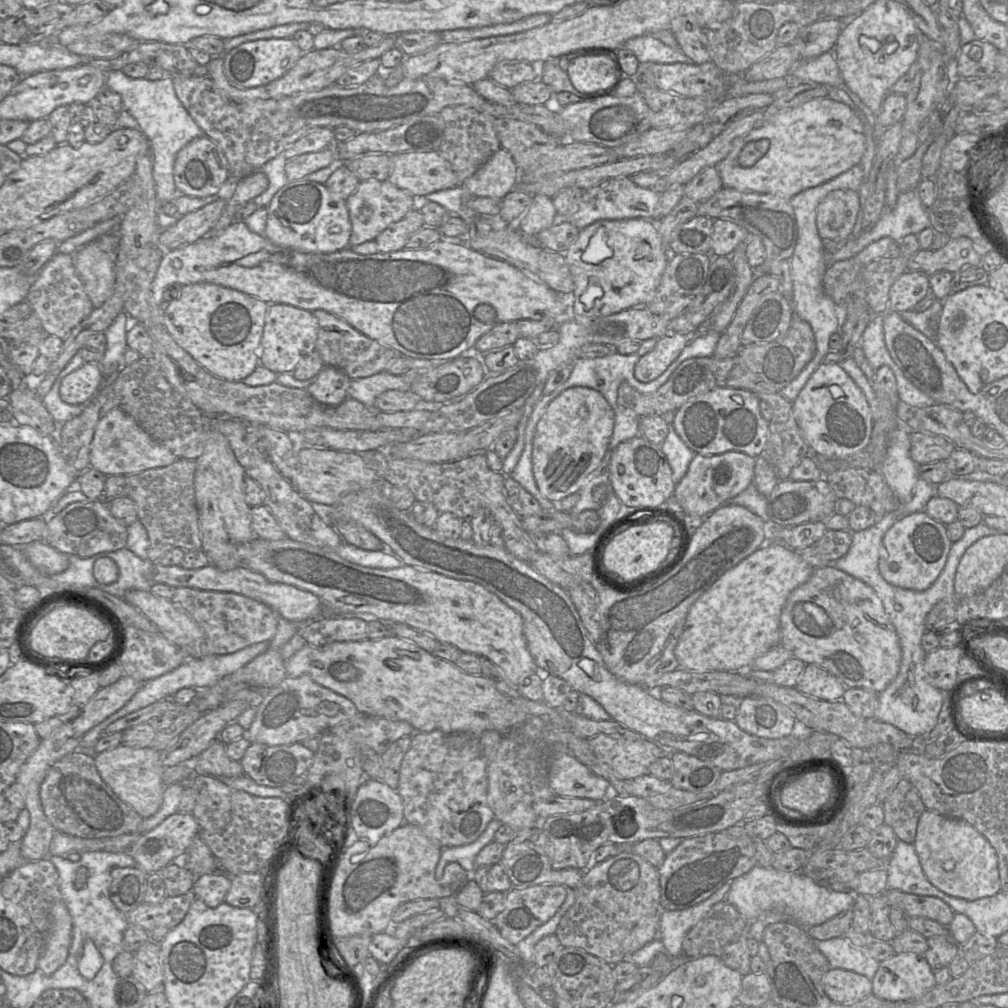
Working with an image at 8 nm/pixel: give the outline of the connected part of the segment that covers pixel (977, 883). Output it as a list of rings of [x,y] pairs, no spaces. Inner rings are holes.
[[[926,809],[919,819],[913,845],[924,875],[945,894],[976,900],[1001,891],[996,851],[990,842],[967,822]]]

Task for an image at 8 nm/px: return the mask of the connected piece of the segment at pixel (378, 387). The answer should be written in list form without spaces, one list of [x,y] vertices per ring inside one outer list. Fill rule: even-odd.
[[[384,371],[365,378],[350,379],[347,395],[377,412],[374,403],[380,394],[389,390],[410,391],[410,385],[402,375]]]

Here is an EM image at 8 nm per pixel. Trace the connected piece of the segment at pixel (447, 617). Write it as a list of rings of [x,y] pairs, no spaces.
[[[259,537],[239,548],[243,565],[262,574],[271,582],[284,583],[316,595],[323,606],[319,618],[361,618],[367,623],[379,620],[387,625],[405,624],[433,636],[442,644],[450,644],[464,653],[489,659],[499,667],[508,684],[518,685],[522,678],[536,674],[545,679],[549,674],[536,665],[523,634],[521,615],[483,586],[467,580],[458,580],[413,566],[393,569],[361,566],[340,557],[335,550],[296,542],[287,537],[265,540]]]

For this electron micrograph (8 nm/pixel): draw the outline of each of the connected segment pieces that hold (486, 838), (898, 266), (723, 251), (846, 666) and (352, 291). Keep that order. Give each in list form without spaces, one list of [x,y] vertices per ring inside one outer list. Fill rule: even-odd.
[[[494,819],[476,841],[463,846],[442,848],[435,871],[435,878],[440,880],[444,874],[445,867],[451,862],[458,863],[467,872],[473,873],[477,869],[475,866],[477,854],[493,841],[494,835],[501,825],[500,821]]]
[[[917,234],[906,235],[900,240],[883,237],[855,256],[829,265],[823,278],[823,290],[839,307],[847,307],[845,298],[852,294],[857,298],[866,298],[874,314],[884,314],[891,286],[907,270],[908,259],[919,250]],[[893,242],[898,242],[900,253],[896,257],[883,257]]]
[[[723,218],[714,219],[711,254],[729,256],[745,239],[748,232],[738,224]]]
[[[835,567],[815,568],[810,578],[790,593],[780,615],[780,645],[806,665],[824,668],[846,688],[865,688],[877,693],[896,678],[902,656],[896,630],[873,588]]]
[[[243,221],[232,222],[225,230],[220,233],[210,233],[207,236],[197,240],[196,242],[186,244],[177,249],[166,253],[159,264],[155,278],[151,284],[149,304],[152,309],[153,317],[160,321],[161,302],[163,292],[169,285],[181,284],[189,285],[194,283],[212,283],[254,296],[267,304],[287,304],[296,308],[307,311],[325,310],[337,317],[343,319],[353,328],[366,335],[367,337],[377,341],[378,343],[389,346],[403,356],[413,359],[423,360],[441,360],[450,359],[459,356],[462,352],[470,349],[476,341],[492,330],[496,325],[505,322],[517,322],[519,320],[535,319],[540,320],[544,316],[556,317],[562,309],[562,294],[549,288],[544,283],[538,283],[523,274],[521,269],[516,266],[499,260],[497,258],[485,255],[482,252],[476,251],[469,246],[463,246],[445,241],[438,241],[424,249],[403,249],[393,252],[377,252],[375,254],[358,254],[350,247],[332,253],[304,253],[291,248],[284,248],[273,244],[265,235],[260,235],[252,232]],[[265,251],[268,258],[262,261],[258,266],[247,268],[237,265],[237,260],[248,256],[252,253]]]

